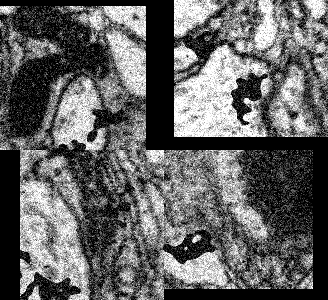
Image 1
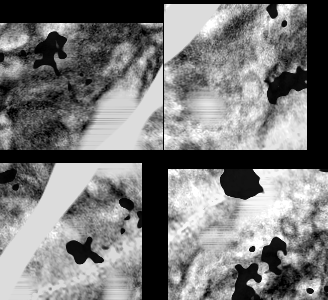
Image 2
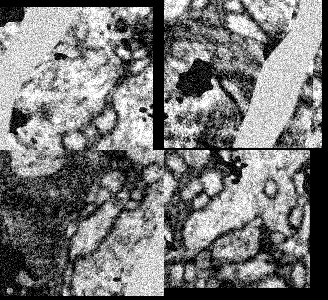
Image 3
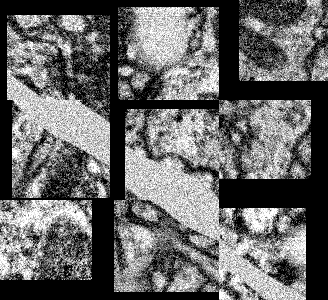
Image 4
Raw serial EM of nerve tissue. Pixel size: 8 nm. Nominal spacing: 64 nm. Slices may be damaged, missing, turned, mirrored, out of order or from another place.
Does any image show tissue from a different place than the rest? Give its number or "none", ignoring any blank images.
1

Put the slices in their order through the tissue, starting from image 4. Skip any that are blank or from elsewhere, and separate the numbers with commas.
4, 2, 3

